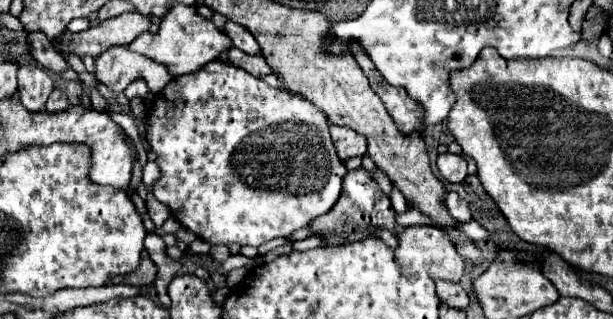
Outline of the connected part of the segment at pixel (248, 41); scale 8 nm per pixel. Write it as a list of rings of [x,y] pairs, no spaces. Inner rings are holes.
[[[228,22],[226,24],[226,34],[232,40],[232,46],[240,48],[242,52],[246,52],[246,54],[260,54],[258,42],[254,40],[254,36],[244,26],[240,26],[236,22]]]

